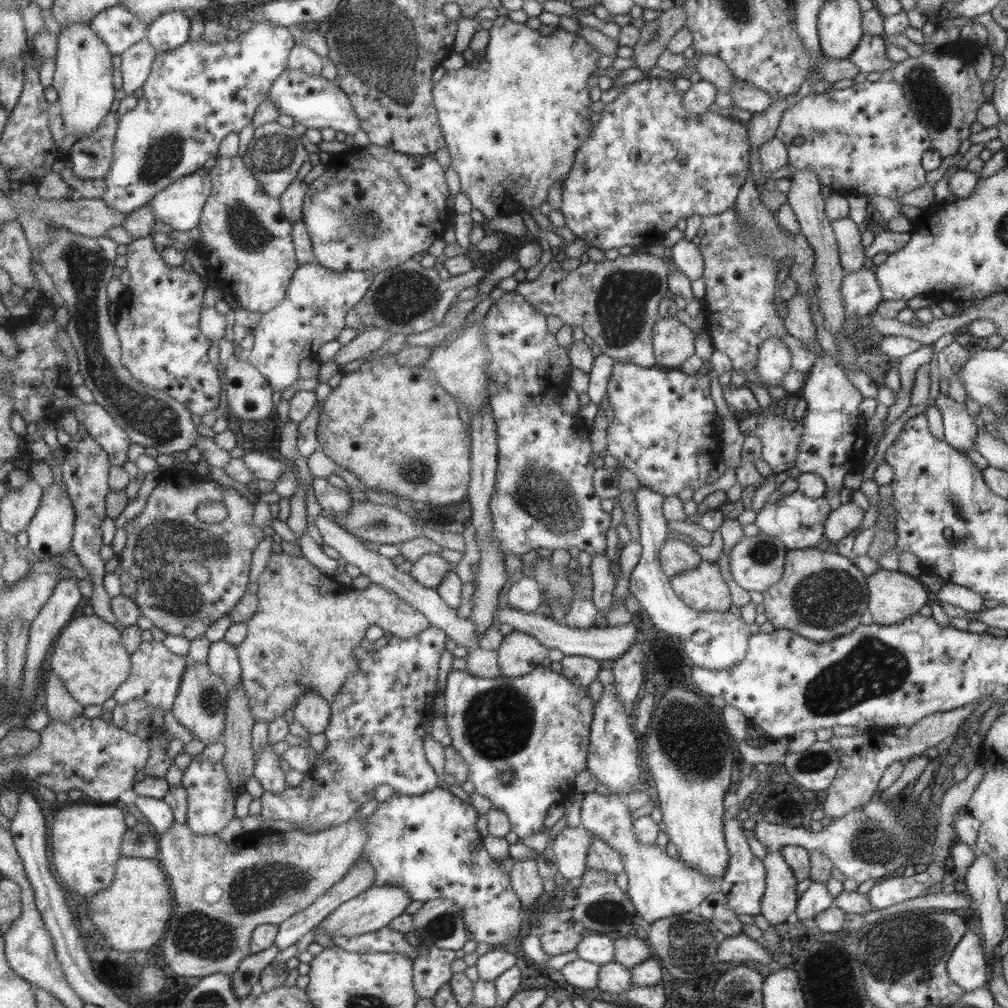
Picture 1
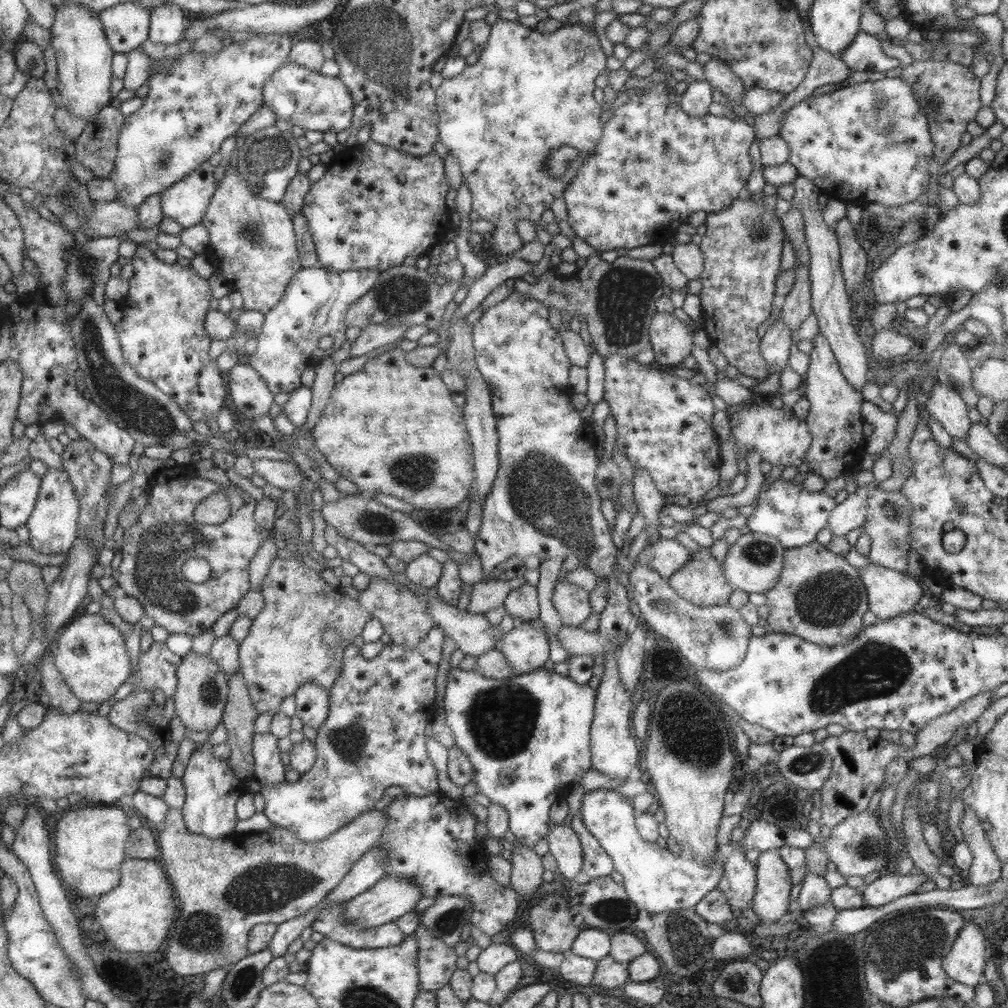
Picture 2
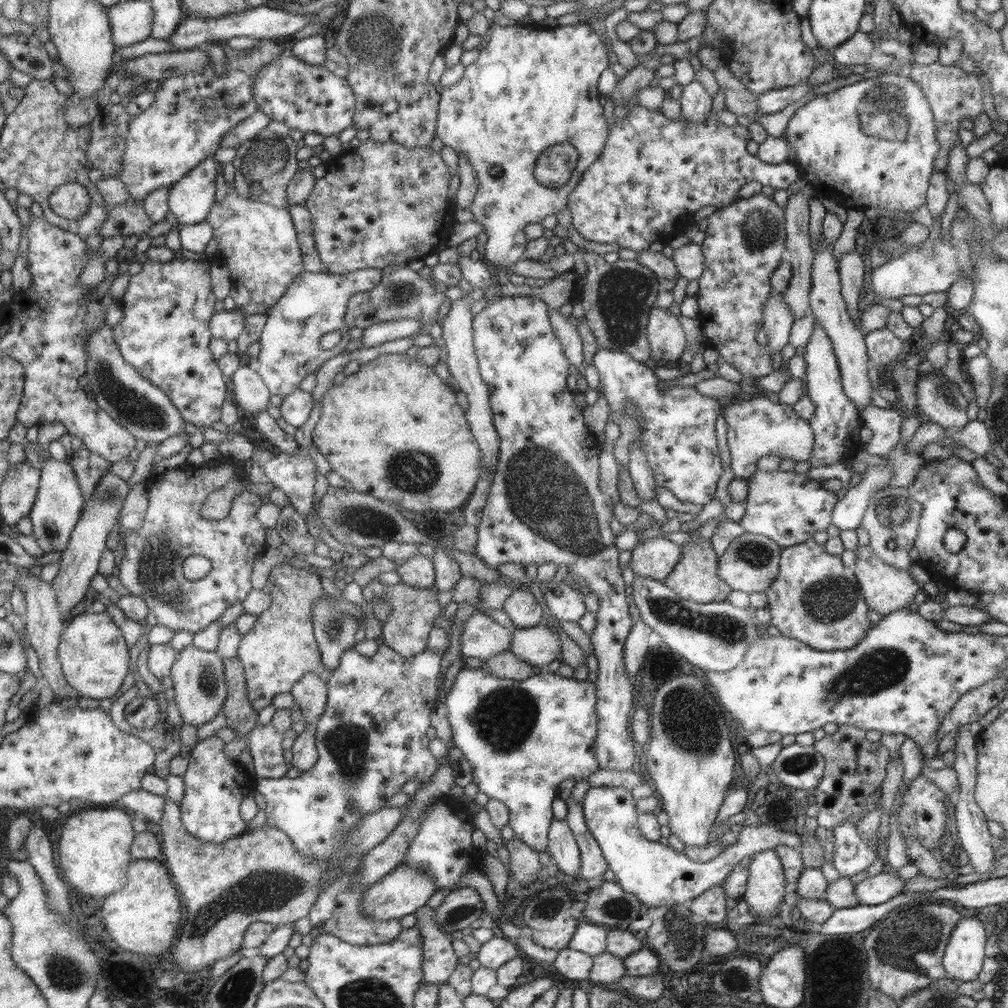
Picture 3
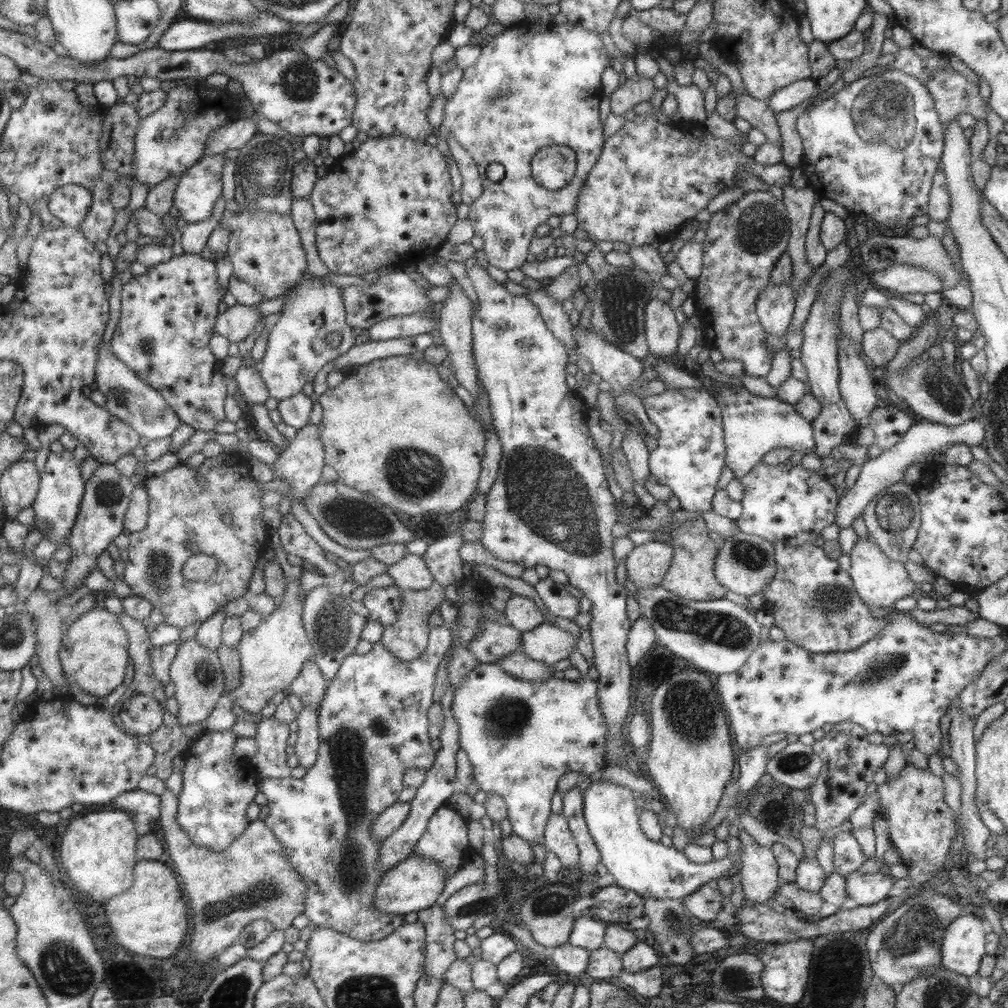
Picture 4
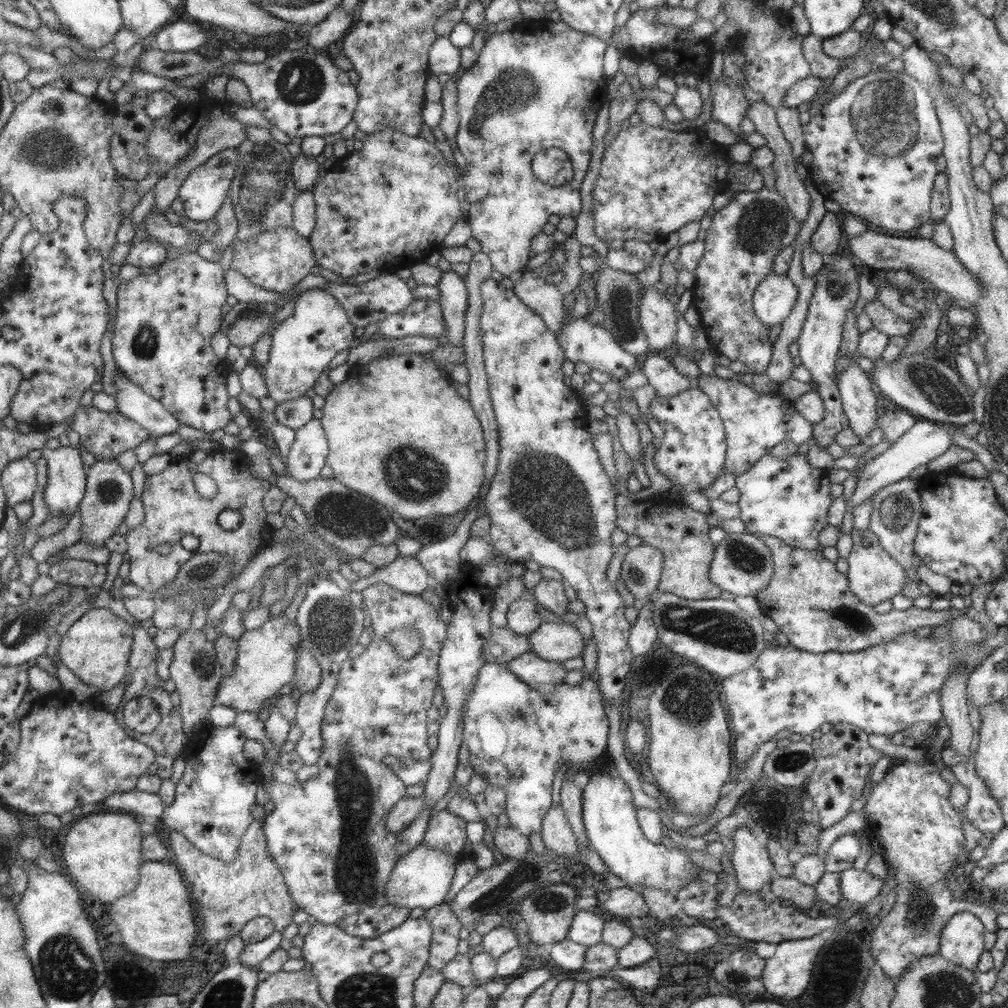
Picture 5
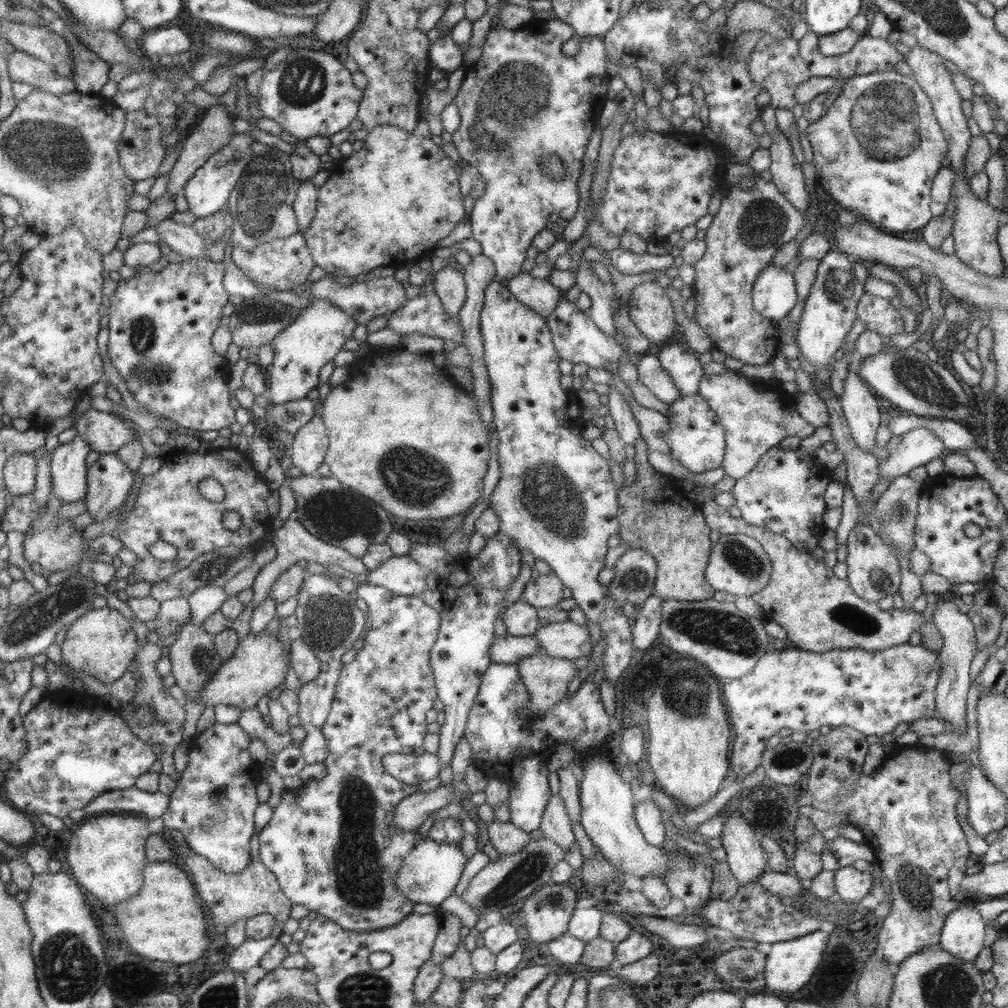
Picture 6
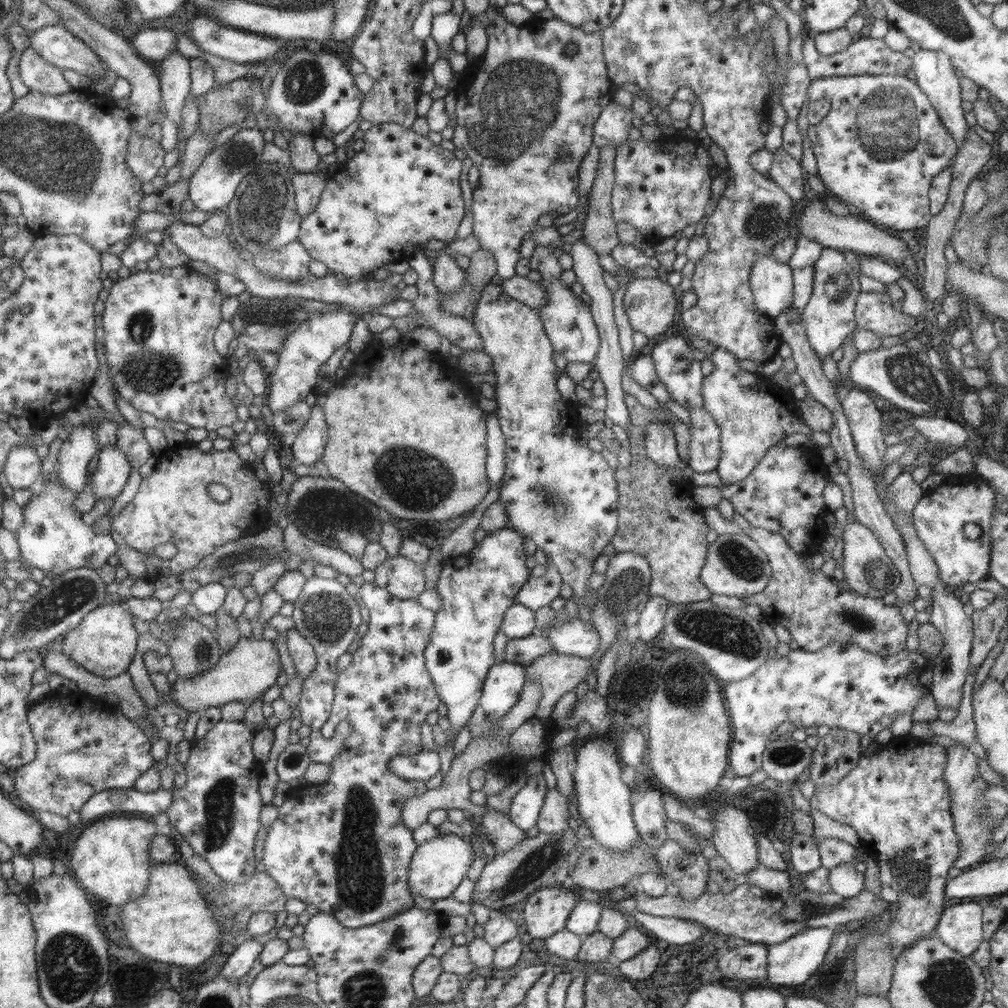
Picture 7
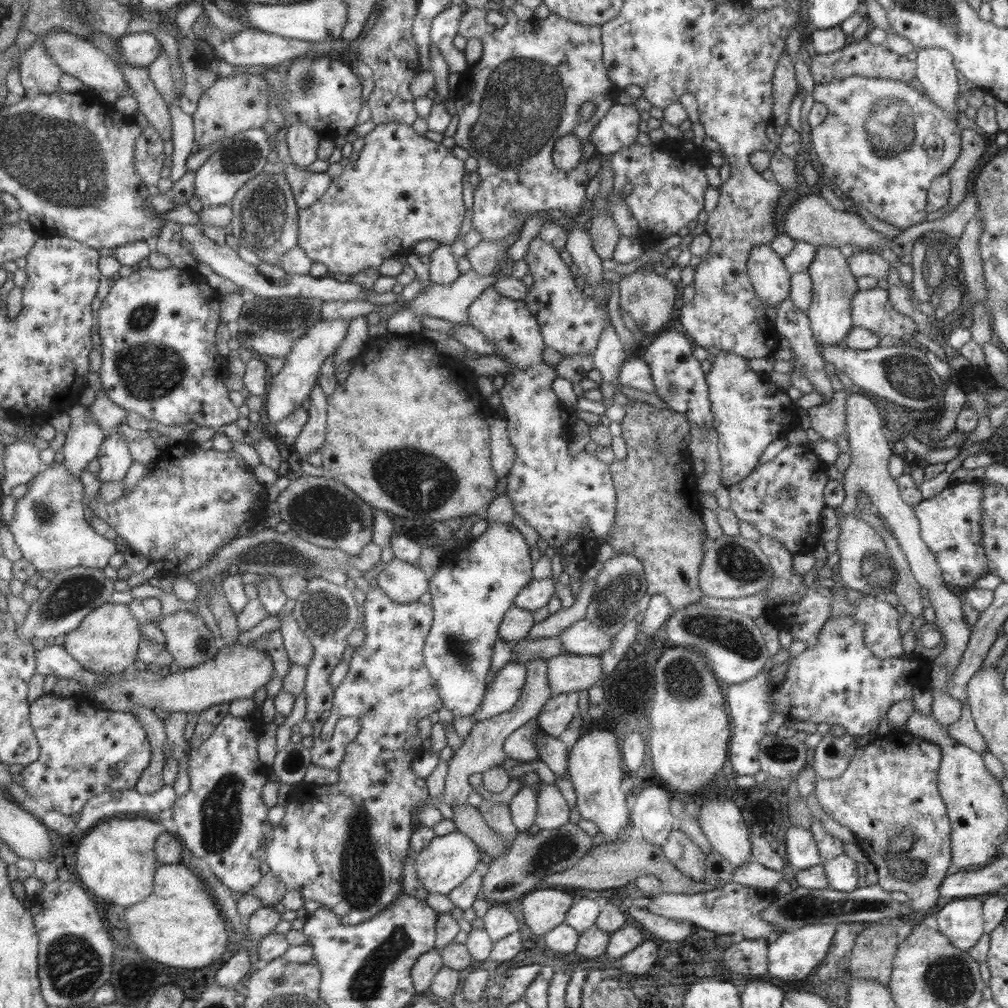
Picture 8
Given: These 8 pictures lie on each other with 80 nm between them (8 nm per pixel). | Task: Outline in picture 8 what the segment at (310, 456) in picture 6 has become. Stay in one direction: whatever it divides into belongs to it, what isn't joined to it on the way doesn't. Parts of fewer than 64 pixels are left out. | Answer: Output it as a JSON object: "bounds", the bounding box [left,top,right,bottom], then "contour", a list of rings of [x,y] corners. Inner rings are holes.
{"bounds":[291,383,327,461],"contour":[[[316,383],[309,393],[308,420],[300,434],[291,442],[292,450],[304,461],[306,456],[319,452],[326,434],[327,395]]]}

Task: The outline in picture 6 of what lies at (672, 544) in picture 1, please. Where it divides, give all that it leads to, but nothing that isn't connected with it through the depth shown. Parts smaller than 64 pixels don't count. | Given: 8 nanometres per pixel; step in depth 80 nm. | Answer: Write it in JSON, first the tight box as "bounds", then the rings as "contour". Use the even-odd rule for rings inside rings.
{"bounds":[606,550,656,608],"contour":[[[627,550],[612,568],[613,574],[606,589],[618,608],[625,602],[641,604],[652,594],[656,562],[647,551]]]}

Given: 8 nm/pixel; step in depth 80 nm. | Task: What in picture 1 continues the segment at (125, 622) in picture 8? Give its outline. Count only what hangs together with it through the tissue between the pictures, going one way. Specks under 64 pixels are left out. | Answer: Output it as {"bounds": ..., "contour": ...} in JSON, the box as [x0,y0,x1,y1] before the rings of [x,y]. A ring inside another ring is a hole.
{"bounds":[49,613,130,706],"contour":[[[82,613],[72,618],[62,628],[49,652],[49,668],[61,680],[67,693],[83,706],[103,704],[130,673],[130,654],[123,648],[120,630],[95,614]]]}

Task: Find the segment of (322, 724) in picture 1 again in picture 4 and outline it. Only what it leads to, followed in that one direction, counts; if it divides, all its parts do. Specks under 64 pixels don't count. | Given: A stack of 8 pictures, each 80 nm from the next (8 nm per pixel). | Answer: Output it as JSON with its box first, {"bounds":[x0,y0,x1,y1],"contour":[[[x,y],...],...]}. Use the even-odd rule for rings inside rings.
{"bounds":[291,658,327,708],"contour":[[[311,658],[299,669],[299,674],[291,681],[291,694],[299,697],[303,705],[319,708],[327,688],[326,679]]]}

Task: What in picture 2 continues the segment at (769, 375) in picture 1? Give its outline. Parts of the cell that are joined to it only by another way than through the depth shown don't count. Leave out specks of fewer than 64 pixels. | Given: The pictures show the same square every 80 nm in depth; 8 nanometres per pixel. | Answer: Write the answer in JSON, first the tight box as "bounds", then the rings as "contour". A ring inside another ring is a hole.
{"bounds":[758,319,791,374],"contour":[[[777,319],[771,324],[758,344],[761,356],[770,368],[770,374],[781,372],[787,364],[789,356],[789,344],[791,344],[790,330]]]}

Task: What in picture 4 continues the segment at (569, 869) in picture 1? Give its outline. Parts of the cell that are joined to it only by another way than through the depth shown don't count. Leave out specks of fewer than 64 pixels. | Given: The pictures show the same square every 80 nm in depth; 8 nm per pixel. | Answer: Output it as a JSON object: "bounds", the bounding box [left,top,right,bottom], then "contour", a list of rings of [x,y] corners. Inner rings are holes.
{"bounds":[543,813,578,868],"contour":[[[551,813],[547,817],[543,840],[545,850],[553,852],[563,868],[570,868],[578,864],[578,848],[575,839],[561,813]]]}

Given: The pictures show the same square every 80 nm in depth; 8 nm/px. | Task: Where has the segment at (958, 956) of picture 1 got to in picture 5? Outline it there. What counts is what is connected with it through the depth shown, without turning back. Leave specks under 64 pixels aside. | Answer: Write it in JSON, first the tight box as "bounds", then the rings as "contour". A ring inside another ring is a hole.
{"bounds":[939,912,985,972],"contour":[[[969,912],[953,914],[940,935],[939,952],[947,962],[976,972],[977,962],[985,950],[985,928]]]}

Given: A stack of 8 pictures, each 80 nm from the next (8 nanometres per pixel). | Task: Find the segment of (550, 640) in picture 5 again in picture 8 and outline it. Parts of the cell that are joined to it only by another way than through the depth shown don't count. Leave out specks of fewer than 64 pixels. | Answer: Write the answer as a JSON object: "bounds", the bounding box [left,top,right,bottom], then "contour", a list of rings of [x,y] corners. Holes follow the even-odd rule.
{"bounds":[557,618,614,657],"contour":[[[585,618],[568,626],[557,637],[563,645],[564,652],[599,657],[611,648],[614,636],[607,634]]]}

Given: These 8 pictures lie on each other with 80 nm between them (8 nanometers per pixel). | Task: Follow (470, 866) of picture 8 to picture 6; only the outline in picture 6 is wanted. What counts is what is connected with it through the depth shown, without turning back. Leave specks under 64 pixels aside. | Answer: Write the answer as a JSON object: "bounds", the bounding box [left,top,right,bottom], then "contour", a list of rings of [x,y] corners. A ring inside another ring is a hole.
{"bounds":[395,838,467,908],"contour":[[[419,838],[399,867],[395,876],[395,888],[399,890],[399,894],[403,894],[403,898],[413,904],[424,903],[438,908],[443,900],[453,895],[467,859],[459,844]]]}

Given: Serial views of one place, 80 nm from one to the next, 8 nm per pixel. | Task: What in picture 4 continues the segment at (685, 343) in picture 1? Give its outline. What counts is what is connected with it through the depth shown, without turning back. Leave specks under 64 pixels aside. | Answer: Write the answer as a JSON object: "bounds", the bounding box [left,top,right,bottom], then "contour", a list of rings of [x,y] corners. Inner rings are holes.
{"bounds":[644,298,681,357],"contour":[[[650,298],[644,308],[644,333],[648,352],[655,357],[671,354],[676,350],[681,326],[675,321],[668,302]]]}

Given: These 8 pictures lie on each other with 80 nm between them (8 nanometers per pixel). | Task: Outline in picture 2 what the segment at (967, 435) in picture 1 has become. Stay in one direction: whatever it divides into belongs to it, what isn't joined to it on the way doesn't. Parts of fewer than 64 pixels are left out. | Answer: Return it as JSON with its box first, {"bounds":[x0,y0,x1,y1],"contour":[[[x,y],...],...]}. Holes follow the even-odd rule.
{"bounds":[924,383,972,441],"contour":[[[933,383],[924,414],[939,422],[952,441],[967,438],[972,424],[967,418],[967,413],[968,408],[953,384]]]}

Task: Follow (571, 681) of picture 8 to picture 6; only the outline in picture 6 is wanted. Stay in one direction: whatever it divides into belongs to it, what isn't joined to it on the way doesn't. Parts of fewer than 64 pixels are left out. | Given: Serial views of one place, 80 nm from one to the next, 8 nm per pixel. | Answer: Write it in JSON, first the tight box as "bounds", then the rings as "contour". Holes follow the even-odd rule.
{"bounds":[517,652,579,713],"contour":[[[543,652],[530,654],[517,664],[520,679],[529,694],[529,712],[546,713],[563,699],[569,683],[579,673],[573,661]]]}

